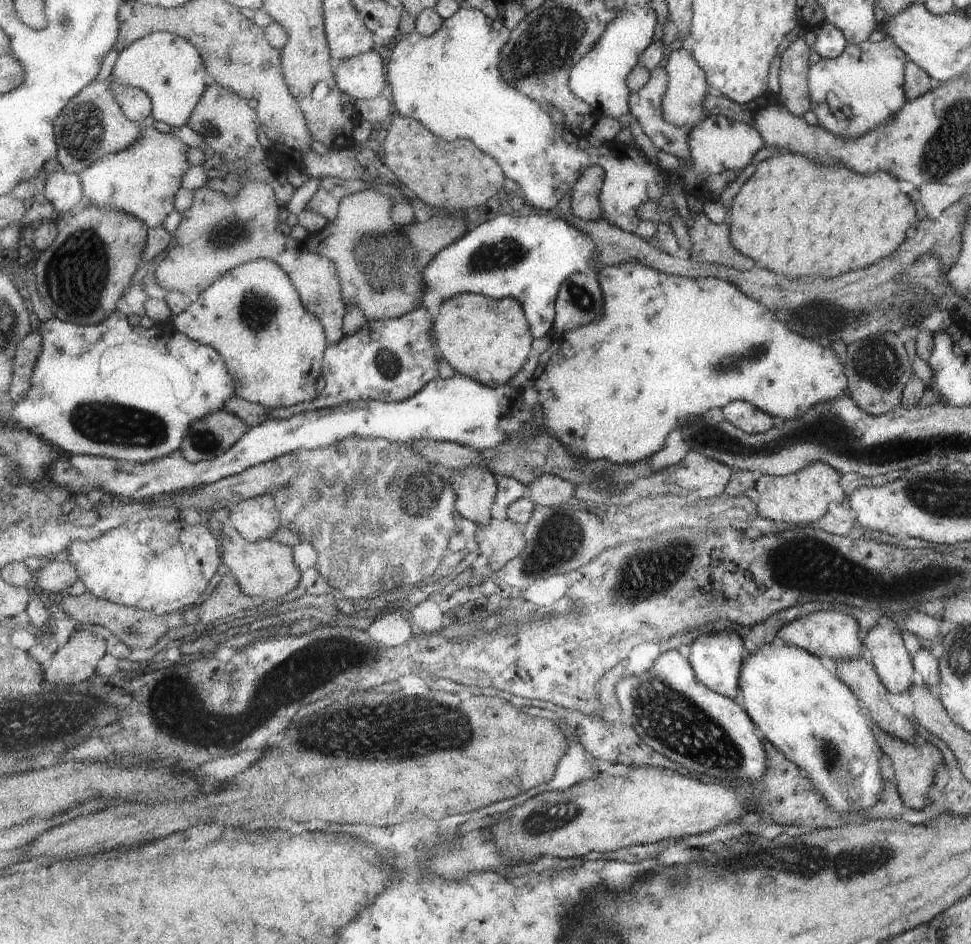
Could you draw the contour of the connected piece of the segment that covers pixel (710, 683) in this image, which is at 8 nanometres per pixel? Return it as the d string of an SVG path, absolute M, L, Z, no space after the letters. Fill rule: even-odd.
M733 629L695 638L691 644L691 664L695 664L695 676L713 692L738 700L737 676L743 660L743 647L743 641Z

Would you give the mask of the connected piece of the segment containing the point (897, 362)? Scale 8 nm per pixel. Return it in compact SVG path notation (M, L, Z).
M896 333L874 334L846 345L845 378L847 395L857 408L879 416L899 405L902 389L911 377L910 359Z

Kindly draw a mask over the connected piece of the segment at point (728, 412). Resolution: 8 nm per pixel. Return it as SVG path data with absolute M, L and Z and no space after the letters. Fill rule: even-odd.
M733 401L721 408L722 415L735 428L749 435L763 433L773 428L772 417L761 412L754 405Z

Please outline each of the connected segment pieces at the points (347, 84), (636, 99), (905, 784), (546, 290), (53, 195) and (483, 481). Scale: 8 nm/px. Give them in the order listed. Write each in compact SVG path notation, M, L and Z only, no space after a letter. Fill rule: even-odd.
M374 49L347 60L336 61L334 65L339 88L356 101L383 94L388 83L385 69L385 60Z
M663 66L657 67L657 70L652 72L651 80L639 92L630 94L632 116L639 120L639 124L643 126L645 134L653 140L657 150L663 150L663 152L676 156L678 160L683 160L686 167L691 170L689 134L692 126L687 126L687 124L685 126L675 126L675 124L671 124L663 118L663 98L667 94L668 88L669 74L667 74L667 70Z
M869 720L869 728L871 728L871 734L875 737L875 742L879 746L879 750L883 754L887 754L889 760L891 760L891 766L893 767L894 779L893 785L896 788L899 798L903 801L905 806L913 808L913 810L921 810L923 806L927 806L930 802L927 792L929 792L929 786L933 784L933 770L937 766L944 764L941 758L941 753L933 744L929 744L924 740L916 739L913 744L905 744L893 736L889 736L887 732L883 732L877 724Z
M529 209L523 213L498 215L493 219L485 221L478 227L475 227L472 231L469 231L463 238L461 238L461 240L458 240L451 246L444 248L434 258L433 262L425 268L425 271L423 272L423 284L425 286L425 290L432 289L434 292L437 292L442 301L451 300L451 298L455 298L455 296L459 296L459 294L471 293L485 295L499 300L504 298L516 298L521 304L523 304L525 314L527 314L527 320L529 320L529 324L531 324L532 336L535 336L535 338L543 338L543 336L547 336L547 334L549 334L549 330L554 327L557 296L559 296L563 282L569 280L575 272L583 272L583 274L589 274L589 276L593 276L593 278L598 278L601 269L595 266L595 262L597 262L597 244L595 244L595 240L593 240L591 236L587 236L587 234L585 234L585 232L581 232L579 228L571 226L567 220L563 220L563 218L554 212L548 213L547 211L535 211L533 209Z
M63 168L48 175L44 195L59 215L75 212L85 203L81 178Z
M463 468L453 472L451 486L457 495L456 512L475 524L487 526L491 522L491 508L496 503L498 481L487 468Z

